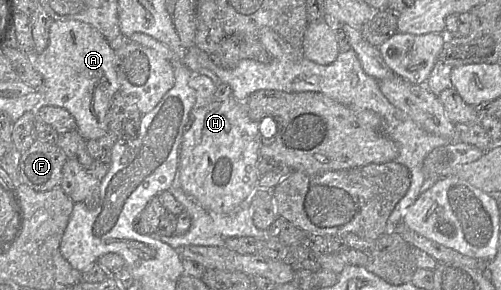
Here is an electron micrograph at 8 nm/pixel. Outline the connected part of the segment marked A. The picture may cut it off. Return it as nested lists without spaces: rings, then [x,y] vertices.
[[[54,20],[47,47],[33,56],[33,65],[43,79],[43,104],[67,110],[86,140],[99,139],[109,132],[107,113],[114,94],[120,90],[114,52],[104,36],[90,24]]]

